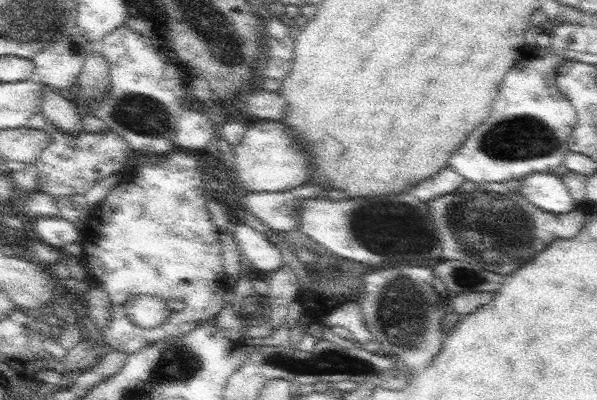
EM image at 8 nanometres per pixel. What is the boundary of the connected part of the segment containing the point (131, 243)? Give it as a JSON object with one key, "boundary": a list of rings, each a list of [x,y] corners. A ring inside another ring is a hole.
{"boundary":[[[177,148],[158,156],[155,163],[129,169],[101,205],[91,211],[81,228],[81,264],[89,281],[99,282],[109,292],[111,302],[111,319],[108,327],[102,330],[102,336],[110,348],[127,352],[128,357],[146,345],[188,334],[207,320],[216,320],[224,306],[226,291],[231,286],[224,270],[220,231],[207,208],[209,193],[203,186],[205,171],[199,167],[201,163],[197,159],[199,155]],[[131,296],[159,296],[165,301],[179,299],[185,302],[185,308],[172,312],[161,325],[145,329],[134,324],[127,315],[124,305]]]}

